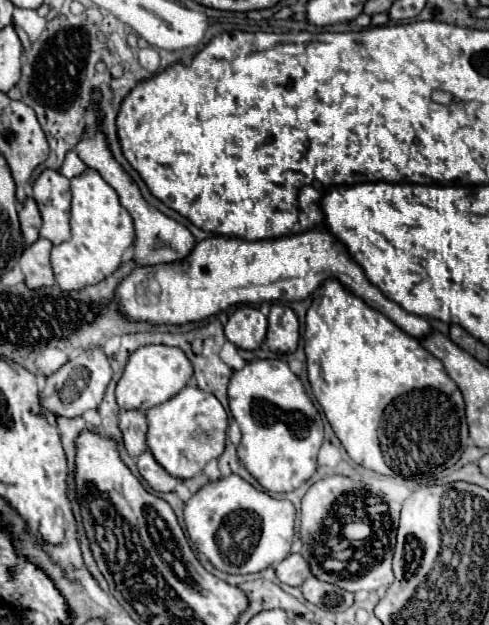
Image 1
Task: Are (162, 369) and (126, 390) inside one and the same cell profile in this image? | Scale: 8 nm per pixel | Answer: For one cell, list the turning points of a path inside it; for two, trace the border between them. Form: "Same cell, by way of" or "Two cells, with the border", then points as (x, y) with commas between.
Same cell, by way of (148, 384)

